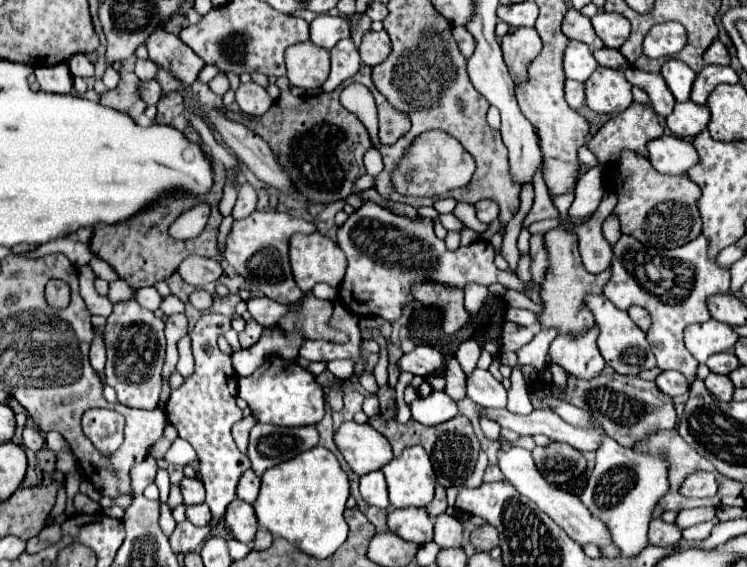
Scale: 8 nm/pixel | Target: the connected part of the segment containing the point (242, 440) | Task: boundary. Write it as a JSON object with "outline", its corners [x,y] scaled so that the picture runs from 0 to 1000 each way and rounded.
{"outline":[[[335,730],[335,734],[324,737],[324,741],[311,755],[311,769],[313,769],[313,776],[316,776],[321,797],[329,797],[329,787],[332,787],[332,765],[335,765],[335,758],[337,758],[340,748],[343,748],[343,734]]]}

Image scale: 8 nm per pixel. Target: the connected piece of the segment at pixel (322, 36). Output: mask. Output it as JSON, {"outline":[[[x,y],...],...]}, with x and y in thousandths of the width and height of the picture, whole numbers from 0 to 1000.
{"outline":[[[431,25],[415,39],[415,71],[436,88],[447,85],[452,71],[469,63],[469,42],[458,28]]]}

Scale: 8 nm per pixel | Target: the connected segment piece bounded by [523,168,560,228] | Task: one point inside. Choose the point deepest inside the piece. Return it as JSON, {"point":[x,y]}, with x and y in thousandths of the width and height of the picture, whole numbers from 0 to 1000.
{"point":[726,367]}

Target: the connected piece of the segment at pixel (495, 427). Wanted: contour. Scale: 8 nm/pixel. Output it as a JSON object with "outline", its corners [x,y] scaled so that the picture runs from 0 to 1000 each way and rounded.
{"outline":[[[653,737],[643,739],[643,751],[649,769],[656,776],[664,776],[669,771],[671,753],[667,746],[653,741]]]}

